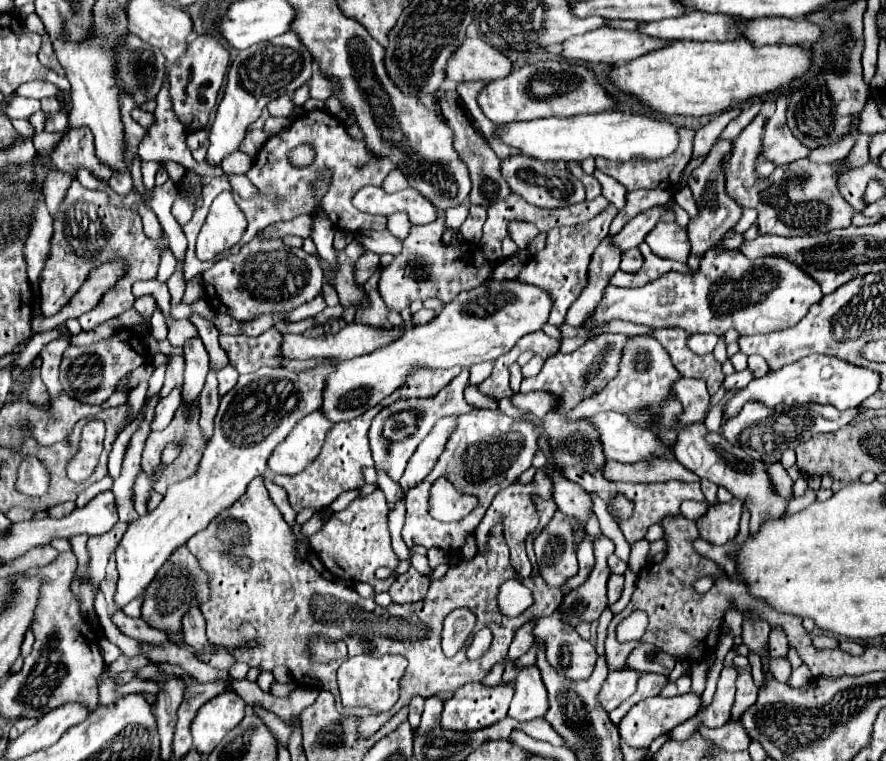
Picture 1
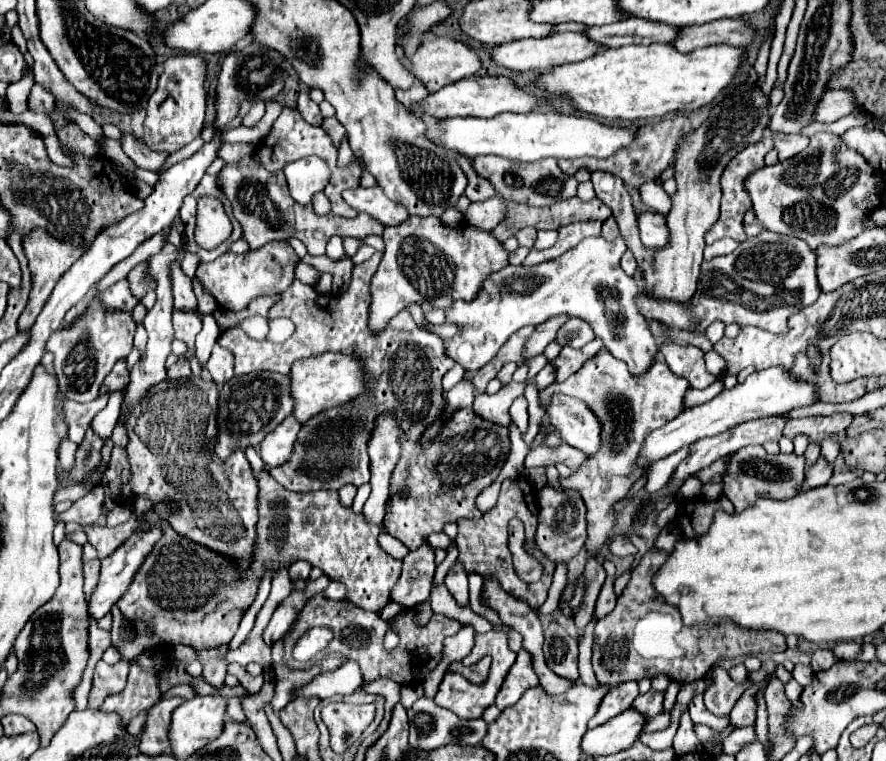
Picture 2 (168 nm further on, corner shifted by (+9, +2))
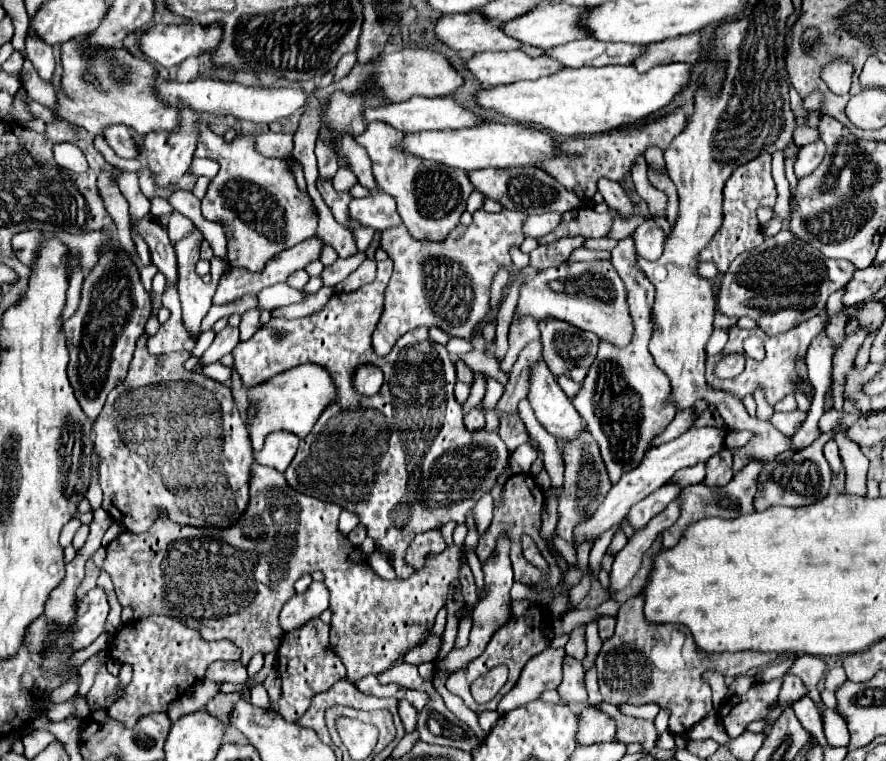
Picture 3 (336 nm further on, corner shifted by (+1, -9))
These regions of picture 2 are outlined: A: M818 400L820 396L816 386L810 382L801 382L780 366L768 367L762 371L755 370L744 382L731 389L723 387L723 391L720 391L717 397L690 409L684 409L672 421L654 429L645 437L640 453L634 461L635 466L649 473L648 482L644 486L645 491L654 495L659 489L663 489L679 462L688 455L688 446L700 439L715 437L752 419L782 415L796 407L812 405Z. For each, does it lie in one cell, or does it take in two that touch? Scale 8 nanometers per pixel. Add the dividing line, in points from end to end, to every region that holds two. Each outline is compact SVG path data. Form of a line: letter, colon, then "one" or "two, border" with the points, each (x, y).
A: two, border (687, 448), (679, 448), (669, 456), (654, 462), (646, 470)

